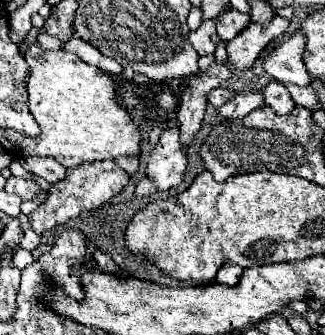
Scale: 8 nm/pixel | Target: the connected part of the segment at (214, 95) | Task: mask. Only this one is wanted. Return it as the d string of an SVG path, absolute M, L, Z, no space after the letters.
M217 87L217 89L209 91L207 101L209 101L211 105L215 105L215 107L221 107L221 105L225 105L229 99L233 99L233 95L235 95L235 91L225 89L225 87Z

